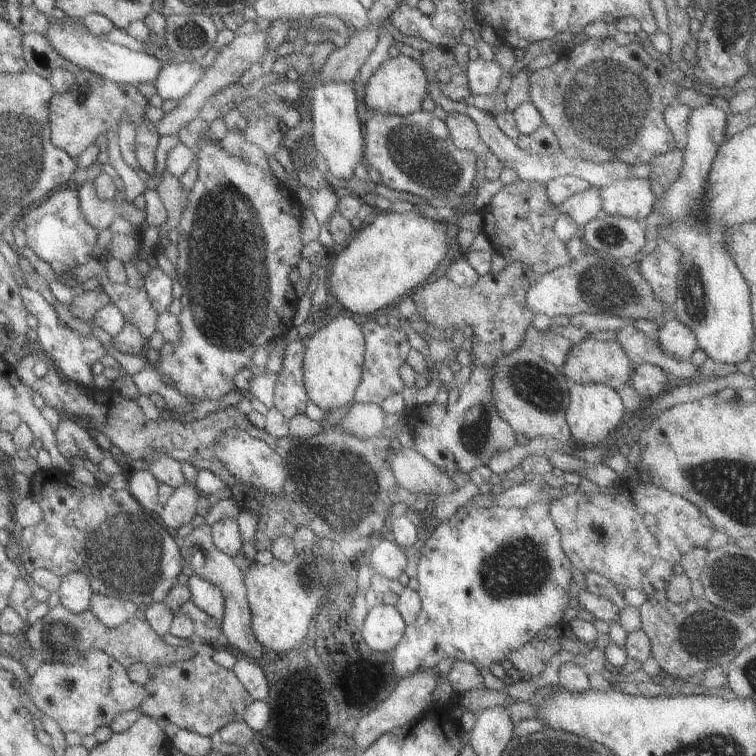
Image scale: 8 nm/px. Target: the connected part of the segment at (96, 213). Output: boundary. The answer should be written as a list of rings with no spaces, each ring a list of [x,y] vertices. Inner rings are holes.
[[[92,180],[80,185],[77,190],[79,213],[88,226],[94,227],[99,233],[107,229],[114,217],[121,217],[130,221],[135,228],[142,228],[146,213],[143,209],[135,208],[126,200],[115,203],[111,201],[101,201],[94,194]]]

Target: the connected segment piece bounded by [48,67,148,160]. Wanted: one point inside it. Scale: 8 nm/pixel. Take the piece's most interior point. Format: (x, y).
(92, 106)

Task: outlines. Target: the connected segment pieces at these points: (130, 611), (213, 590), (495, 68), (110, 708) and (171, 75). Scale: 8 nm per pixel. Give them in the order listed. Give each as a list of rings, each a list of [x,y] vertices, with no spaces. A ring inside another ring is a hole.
[[[93,593],[90,597],[88,610],[105,627],[117,627],[134,617],[134,612],[138,610],[138,606],[118,597]]]
[[[195,574],[187,578],[185,586],[190,595],[188,600],[221,624],[224,614],[224,597],[218,586]]]
[[[478,57],[465,62],[464,74],[470,94],[487,98],[498,90],[499,80],[505,73],[493,59],[483,60]]]
[[[98,649],[89,650],[79,661],[69,664],[40,663],[30,677],[29,695],[39,712],[55,722],[65,733],[93,735],[101,726],[108,726],[116,714],[139,707],[146,698],[143,685],[129,681],[126,668]]]
[[[194,61],[165,63],[152,85],[162,100],[179,101],[202,78],[203,72]]]

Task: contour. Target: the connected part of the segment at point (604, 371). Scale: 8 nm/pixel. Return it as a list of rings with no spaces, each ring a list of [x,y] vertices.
[[[589,337],[573,344],[560,370],[565,378],[575,383],[600,383],[619,393],[627,385],[633,364],[616,340],[600,342]]]

